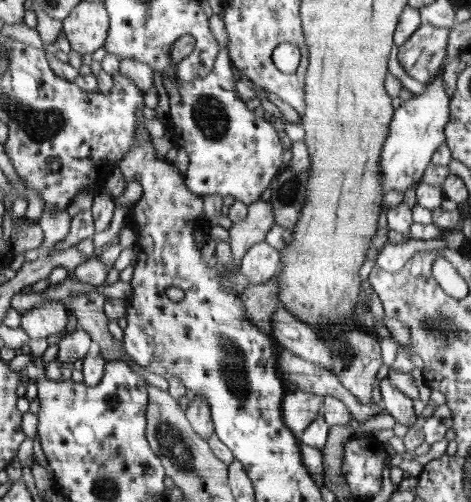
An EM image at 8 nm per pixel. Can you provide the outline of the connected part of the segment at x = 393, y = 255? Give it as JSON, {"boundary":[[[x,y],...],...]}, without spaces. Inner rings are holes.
{"boundary":[[[405,239],[402,243],[390,243],[387,242],[383,245],[383,249],[379,250],[376,257],[376,265],[385,272],[397,272],[407,263],[407,260],[418,251],[431,251],[431,250],[443,250],[447,248],[447,243],[443,239],[435,240],[415,240]]]}

